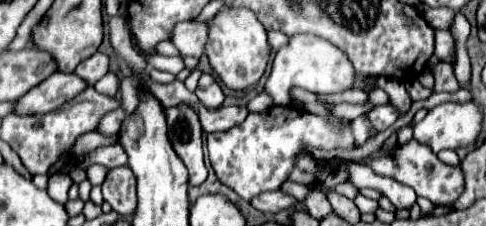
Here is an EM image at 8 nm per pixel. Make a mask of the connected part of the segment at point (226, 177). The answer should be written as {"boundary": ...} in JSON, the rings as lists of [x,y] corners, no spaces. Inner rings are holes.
{"boundary":[[[291,105],[269,107],[263,113],[249,113],[241,125],[235,125],[233,129],[223,133],[207,135],[211,165],[219,181],[233,189],[245,201],[251,201],[263,191],[279,189],[279,185],[295,167],[295,155],[301,151],[303,143],[325,149],[353,147],[353,135],[349,131],[349,125],[345,125],[341,135],[337,135],[331,131],[325,119],[309,115],[307,111],[295,109]]]}

